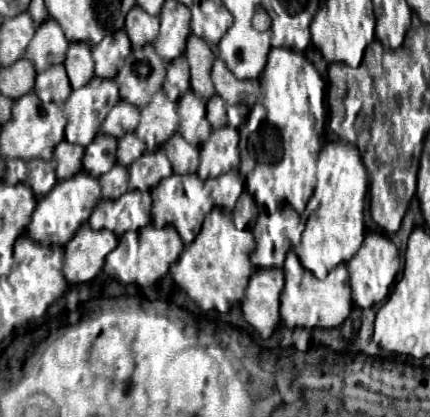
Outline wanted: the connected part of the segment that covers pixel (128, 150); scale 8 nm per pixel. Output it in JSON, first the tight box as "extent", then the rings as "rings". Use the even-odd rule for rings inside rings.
{"extent":[117,133,145,167],"rings":[[[129,133],[123,139],[119,139],[119,149],[117,149],[117,163],[129,167],[133,161],[137,161],[145,151],[145,143],[137,139],[137,135]]]}

